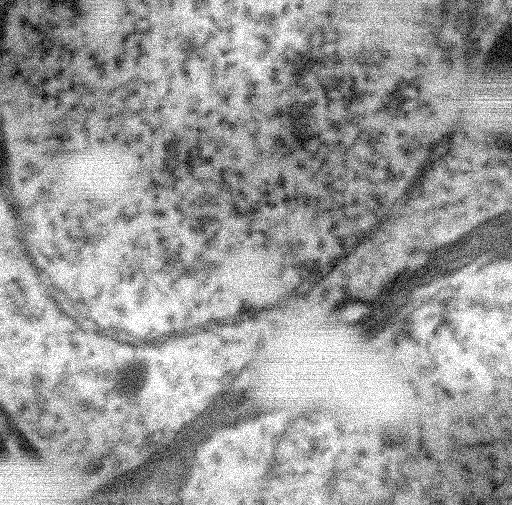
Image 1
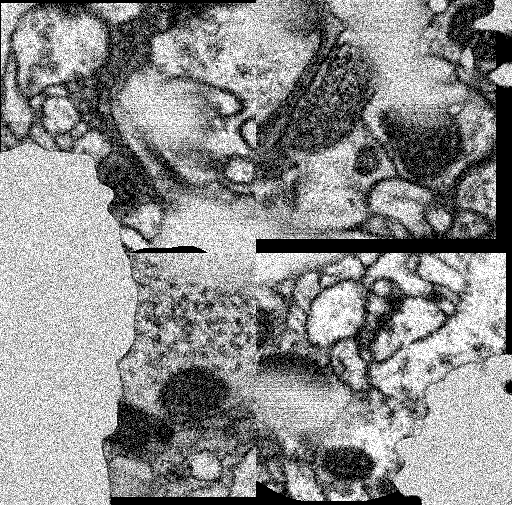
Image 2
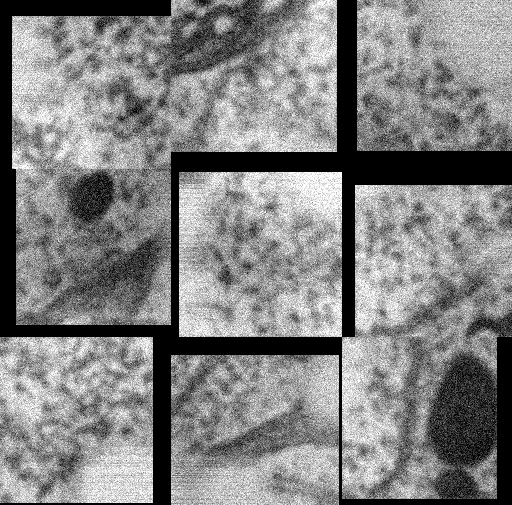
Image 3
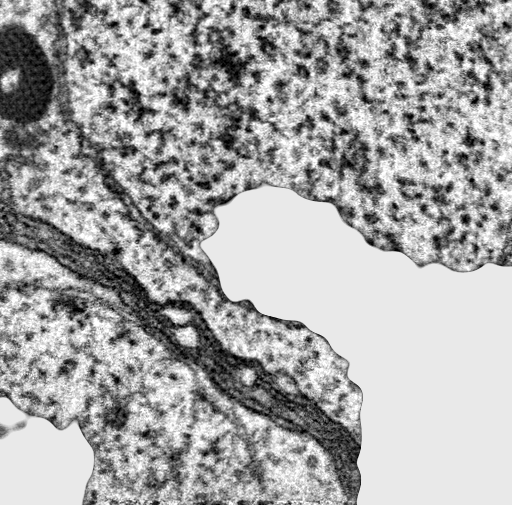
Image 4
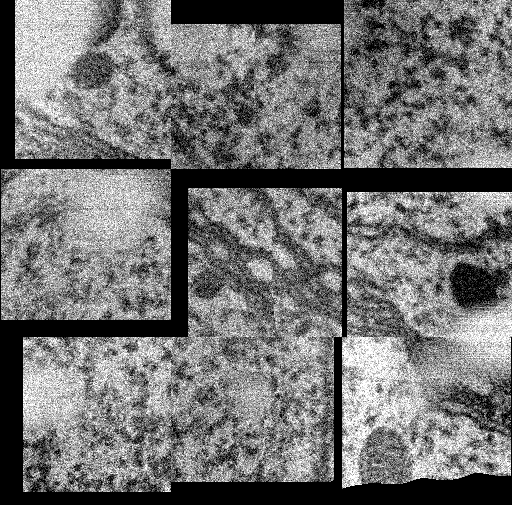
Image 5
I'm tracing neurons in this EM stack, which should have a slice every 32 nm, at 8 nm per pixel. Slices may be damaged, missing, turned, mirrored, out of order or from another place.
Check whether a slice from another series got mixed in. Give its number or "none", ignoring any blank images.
2

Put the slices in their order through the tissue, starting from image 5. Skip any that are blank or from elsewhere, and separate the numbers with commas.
5, 3, 1, 4

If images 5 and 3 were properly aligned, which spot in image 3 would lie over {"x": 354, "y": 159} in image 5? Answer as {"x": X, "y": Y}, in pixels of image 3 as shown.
{"x": 378, "y": 290}

